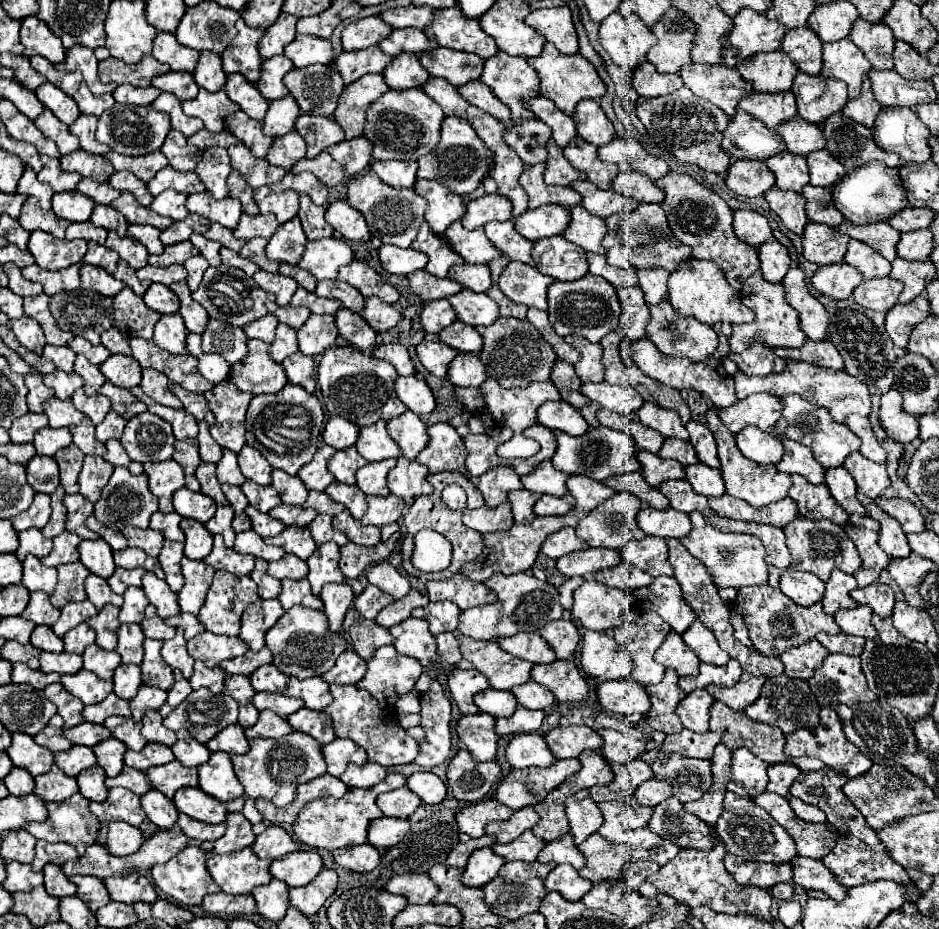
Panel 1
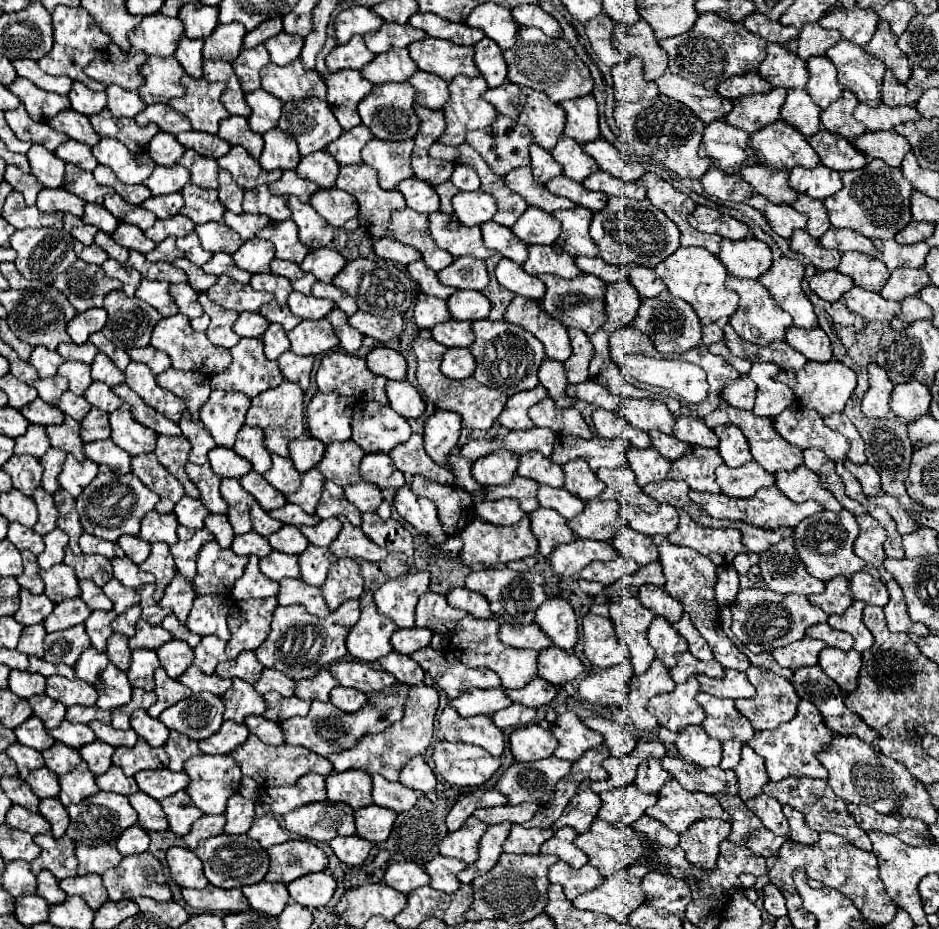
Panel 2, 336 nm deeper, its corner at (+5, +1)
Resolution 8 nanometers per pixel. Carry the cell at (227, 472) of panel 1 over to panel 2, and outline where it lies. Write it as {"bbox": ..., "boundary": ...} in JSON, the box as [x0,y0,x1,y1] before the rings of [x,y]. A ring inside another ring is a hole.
{"bbox":[208,447,252,479],"boundary":[[[214,447],[210,453],[208,453],[208,459],[210,459],[210,465],[212,465],[212,471],[218,475],[218,477],[236,477],[240,479],[242,475],[246,475],[252,465],[238,457],[232,449],[222,449],[222,447]]]}

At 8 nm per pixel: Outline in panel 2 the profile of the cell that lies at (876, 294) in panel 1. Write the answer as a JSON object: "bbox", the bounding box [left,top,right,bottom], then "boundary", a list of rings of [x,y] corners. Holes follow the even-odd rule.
{"bbox":[844,287,900,321],"boundary":[[[852,287],[844,295],[844,301],[850,311],[860,313],[868,321],[892,321],[900,313],[900,303],[888,301],[880,293],[866,291],[862,287]]]}

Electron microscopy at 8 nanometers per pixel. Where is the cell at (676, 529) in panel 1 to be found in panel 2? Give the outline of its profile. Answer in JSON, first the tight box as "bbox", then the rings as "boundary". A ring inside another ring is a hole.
{"bbox":[620,503,678,537],"boundary":[[[662,503],[658,513],[654,513],[654,515],[648,515],[638,507],[624,505],[620,509],[620,515],[628,521],[628,525],[632,529],[636,529],[638,533],[644,533],[648,537],[674,533],[676,527],[678,527],[678,511],[676,511],[676,507],[666,505],[666,503]]]}

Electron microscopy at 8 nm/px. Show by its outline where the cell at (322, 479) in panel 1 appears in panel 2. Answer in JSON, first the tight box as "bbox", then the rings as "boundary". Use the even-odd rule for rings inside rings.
{"bbox":[290,435,326,473],"boundary":[[[310,435],[300,437],[298,441],[290,443],[290,459],[294,461],[294,467],[298,473],[306,473],[312,467],[316,467],[324,457],[326,445]]]}

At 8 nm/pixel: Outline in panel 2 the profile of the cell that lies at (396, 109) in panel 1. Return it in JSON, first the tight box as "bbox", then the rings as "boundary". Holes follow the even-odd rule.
{"bbox":[358,81,420,141],"boundary":[[[408,81],[374,85],[372,93],[360,101],[358,113],[362,117],[362,123],[374,133],[376,139],[382,139],[382,141],[414,139],[420,129],[420,119],[414,113],[414,87]],[[386,109],[400,109],[400,111],[386,111]]]}

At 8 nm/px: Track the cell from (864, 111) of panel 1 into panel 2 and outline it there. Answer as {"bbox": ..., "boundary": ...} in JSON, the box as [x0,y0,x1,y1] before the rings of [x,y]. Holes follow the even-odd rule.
{"bbox":[820,89,866,141],"boundary":[[[846,89],[840,99],[830,103],[830,107],[822,111],[822,115],[820,115],[822,127],[832,133],[840,133],[842,137],[846,137],[850,141],[854,137],[860,137],[866,131],[866,127],[860,121],[856,121],[852,115],[856,105],[858,105],[858,97],[854,95],[854,91]]]}

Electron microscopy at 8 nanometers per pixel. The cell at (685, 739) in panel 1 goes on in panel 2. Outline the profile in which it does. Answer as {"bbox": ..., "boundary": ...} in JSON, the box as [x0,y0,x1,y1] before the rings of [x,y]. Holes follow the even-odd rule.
{"bbox":[674,725,722,767],"boundary":[[[690,725],[676,733],[674,745],[684,759],[690,759],[700,767],[714,767],[722,759],[722,743],[708,737],[702,725]]]}

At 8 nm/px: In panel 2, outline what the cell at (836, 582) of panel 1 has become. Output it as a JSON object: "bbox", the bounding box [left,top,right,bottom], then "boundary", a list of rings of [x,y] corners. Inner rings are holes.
{"bbox":[808,577,852,615],"boundary":[[[834,577],[834,579],[826,581],[826,591],[824,593],[810,595],[808,599],[810,599],[812,605],[820,607],[824,613],[840,615],[852,603],[852,595],[850,595],[850,589],[848,589],[848,579],[846,577]]]}

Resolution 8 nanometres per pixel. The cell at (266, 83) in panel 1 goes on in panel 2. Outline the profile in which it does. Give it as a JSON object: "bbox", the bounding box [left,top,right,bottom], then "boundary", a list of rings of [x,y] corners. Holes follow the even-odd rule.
{"bbox":[232,45,270,93],"boundary":[[[258,45],[252,49],[242,49],[238,61],[234,61],[232,67],[240,79],[244,93],[252,93],[252,91],[262,87],[260,69],[266,67],[268,63],[270,63],[270,55],[268,55],[264,45]]]}

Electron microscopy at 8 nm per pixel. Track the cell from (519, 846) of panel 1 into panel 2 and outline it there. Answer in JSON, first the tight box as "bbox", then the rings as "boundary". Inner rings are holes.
{"bbox":[504,825,552,853],"boundary":[[[512,825],[508,839],[504,841],[506,853],[538,853],[540,845],[552,837],[552,829],[526,829],[522,825]]]}

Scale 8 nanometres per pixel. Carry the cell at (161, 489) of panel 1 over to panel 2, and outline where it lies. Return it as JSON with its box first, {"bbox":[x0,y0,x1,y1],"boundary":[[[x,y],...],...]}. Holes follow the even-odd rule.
{"bbox":[132,453,184,513],"boundary":[[[154,453],[150,455],[138,455],[132,457],[132,471],[134,475],[154,493],[160,495],[160,501],[156,505],[156,511],[160,513],[170,513],[176,505],[178,499],[184,495],[184,487],[180,485],[178,479],[174,479],[166,467],[162,467],[156,459]]]}

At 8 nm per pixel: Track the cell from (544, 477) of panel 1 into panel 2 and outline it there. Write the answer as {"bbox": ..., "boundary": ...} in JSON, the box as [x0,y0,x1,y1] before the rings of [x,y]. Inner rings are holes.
{"bbox":[518,453,564,487],"boundary":[[[526,453],[520,457],[518,475],[534,479],[550,487],[564,487],[564,471],[560,465],[542,457],[542,453]]]}

